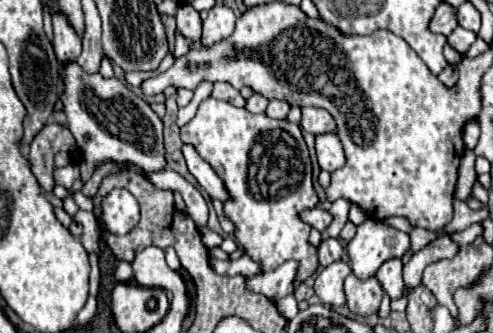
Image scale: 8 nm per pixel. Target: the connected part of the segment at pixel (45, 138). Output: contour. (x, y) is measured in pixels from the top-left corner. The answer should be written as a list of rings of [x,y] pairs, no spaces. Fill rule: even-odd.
[[[50,122],[40,130],[40,134],[36,134],[36,138],[30,142],[30,150],[28,150],[32,172],[36,174],[46,195],[50,194],[55,186],[54,156],[58,152],[74,154],[74,152],[78,152],[78,144],[76,144],[72,132],[68,130],[68,126]]]

